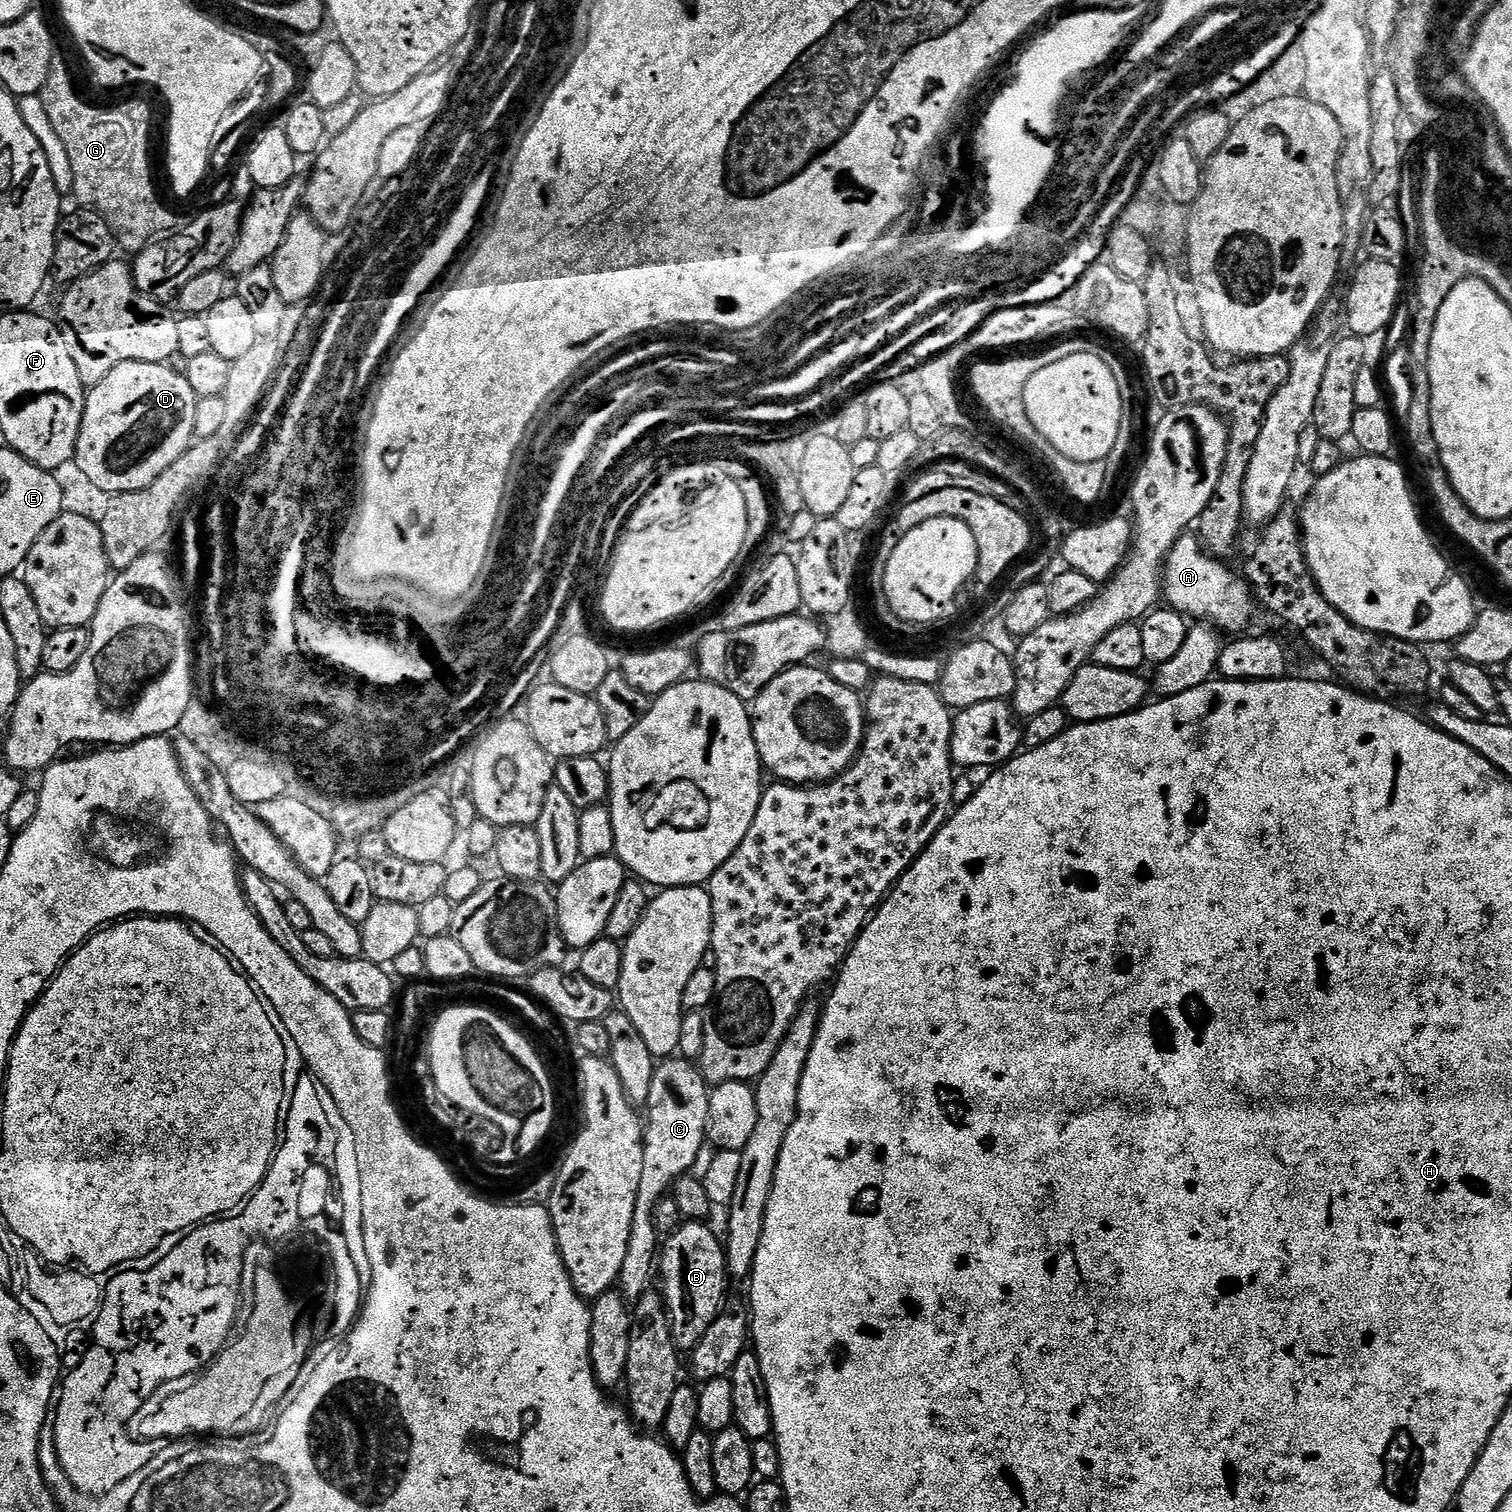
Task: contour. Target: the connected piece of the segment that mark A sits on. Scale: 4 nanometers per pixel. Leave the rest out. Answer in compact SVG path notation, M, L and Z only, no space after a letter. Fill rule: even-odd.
M1195 535L1181 536L1164 561L1162 596L1177 612L1183 612L1193 621L1218 626L1224 634L1240 634L1247 629L1244 627L1251 622L1252 615L1258 612L1258 604L1247 579L1240 577L1239 580L1224 562L1202 550L1201 541Z

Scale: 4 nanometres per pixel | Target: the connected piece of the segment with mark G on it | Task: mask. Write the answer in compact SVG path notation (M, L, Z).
M53 55L50 62L50 78L46 78L43 90L46 102L46 114L50 114L50 122L54 122L54 130L58 130L58 138L62 138L62 146L66 146L66 154L70 154L70 166L74 166L73 197L81 200L85 209L104 217L116 235L116 243L129 254L141 252L147 244L153 243L165 234L171 234L181 227L180 221L162 201L156 197L156 188L152 185L152 164L148 161L148 135L152 132L152 112L144 104L124 104L121 108L99 108L80 97L72 76L68 73L68 64L60 57Z

